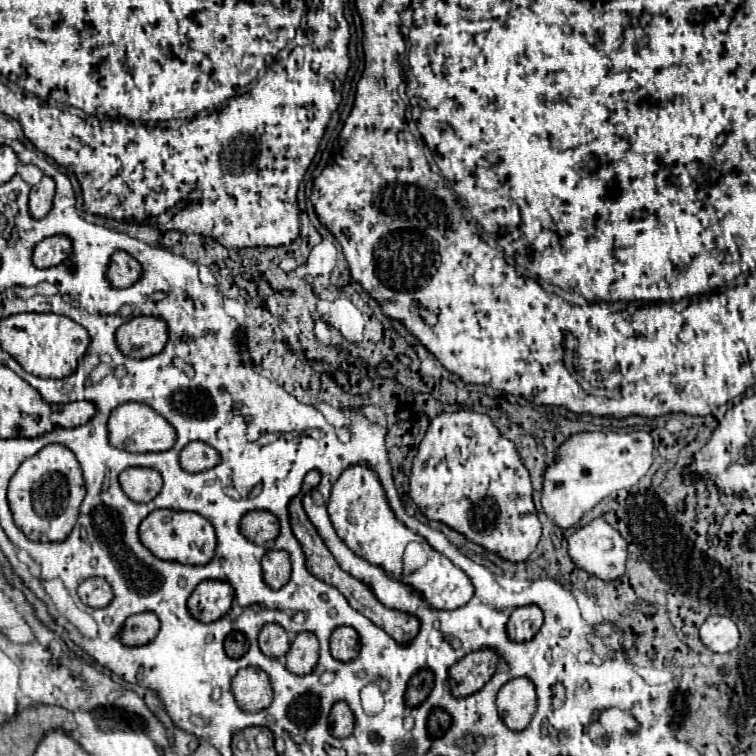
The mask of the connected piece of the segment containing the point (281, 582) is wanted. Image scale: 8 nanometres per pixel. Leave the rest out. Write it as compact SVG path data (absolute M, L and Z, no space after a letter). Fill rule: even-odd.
M270 549L264 557L262 557L262 571L264 571L264 579L272 589L280 589L288 583L290 573L292 573L292 563L286 551L280 549Z

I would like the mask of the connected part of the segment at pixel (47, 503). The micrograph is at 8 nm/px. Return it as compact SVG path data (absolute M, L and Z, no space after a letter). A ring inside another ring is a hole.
M50 443L34 457L26 459L14 473L8 487L8 503L16 525L32 541L62 541L78 519L78 509L84 499L84 479L76 455L60 445ZM36 505L42 505L38 509Z

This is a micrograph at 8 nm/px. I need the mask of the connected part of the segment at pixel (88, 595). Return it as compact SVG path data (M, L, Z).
M88 577L78 585L78 597L88 607L106 607L112 601L114 593L112 593L112 587L108 585L106 579Z

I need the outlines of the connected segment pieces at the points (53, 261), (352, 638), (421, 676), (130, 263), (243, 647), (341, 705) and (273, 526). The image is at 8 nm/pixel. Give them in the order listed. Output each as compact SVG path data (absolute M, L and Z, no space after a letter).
M54 235L54 237L46 237L36 245L32 261L36 267L44 269L44 267L60 265L70 255L72 255L72 241L64 235Z
M336 627L332 631L332 637L330 637L330 649L332 649L332 657L338 659L338 661L352 661L360 647L358 647L358 633L356 629L352 627Z
M420 669L410 681L408 681L408 691L406 691L406 705L416 707L420 705L428 693L432 691L434 685L434 673L430 669Z
M118 251L112 255L110 269L108 269L108 279L112 287L130 287L142 277L142 265L130 257L124 251Z
M232 631L228 637L226 637L226 643L224 643L224 649L228 653L228 657L242 657L246 651L248 651L248 641L246 637L240 633L240 631Z
M346 701L334 703L330 711L330 731L334 737L350 737L354 731L354 713Z
M252 511L252 513L246 513L242 517L240 529L256 545L264 545L266 541L274 541L280 535L278 519L272 513L268 513L268 511Z

